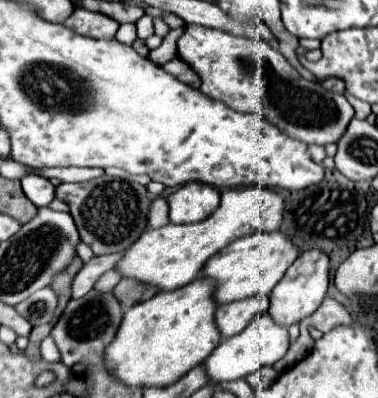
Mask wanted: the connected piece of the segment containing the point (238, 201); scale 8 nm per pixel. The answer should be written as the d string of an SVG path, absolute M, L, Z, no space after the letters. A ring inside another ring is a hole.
M261 185L241 187L241 189L225 189L221 193L221 205L217 211L201 223L191 225L165 225L153 231L145 231L133 247L129 247L115 269L121 277L129 277L141 283L153 285L159 293L175 291L179 287L189 285L197 279L203 263L233 243L233 239L241 239L241 235L251 235L253 231L275 231L281 223L283 213L283 197L275 189L267 189Z

